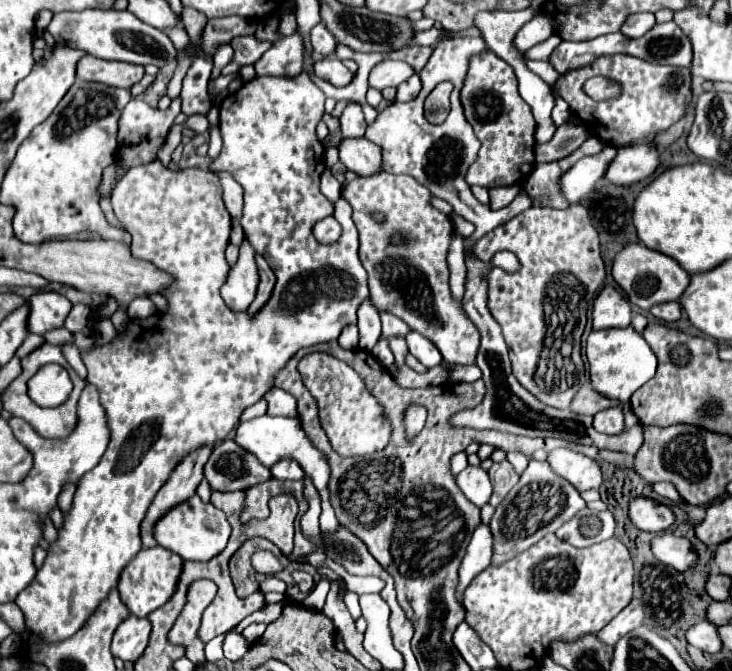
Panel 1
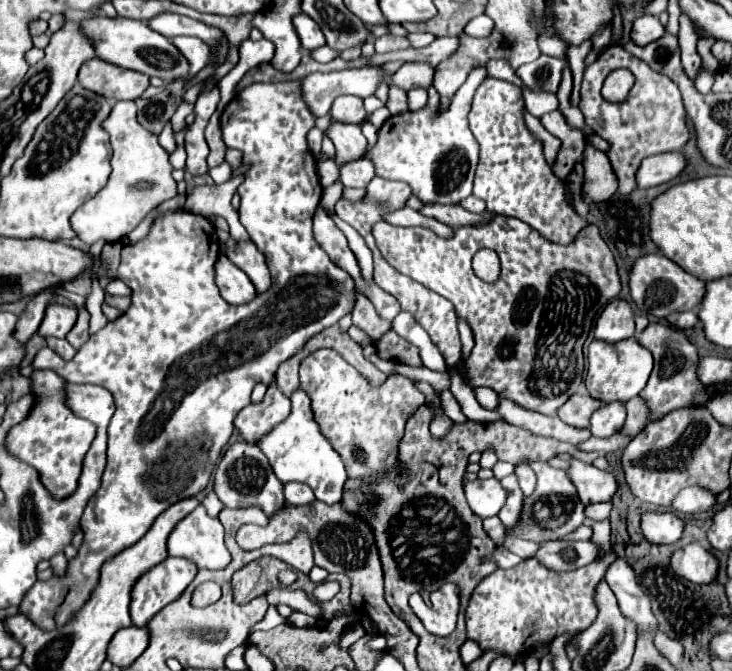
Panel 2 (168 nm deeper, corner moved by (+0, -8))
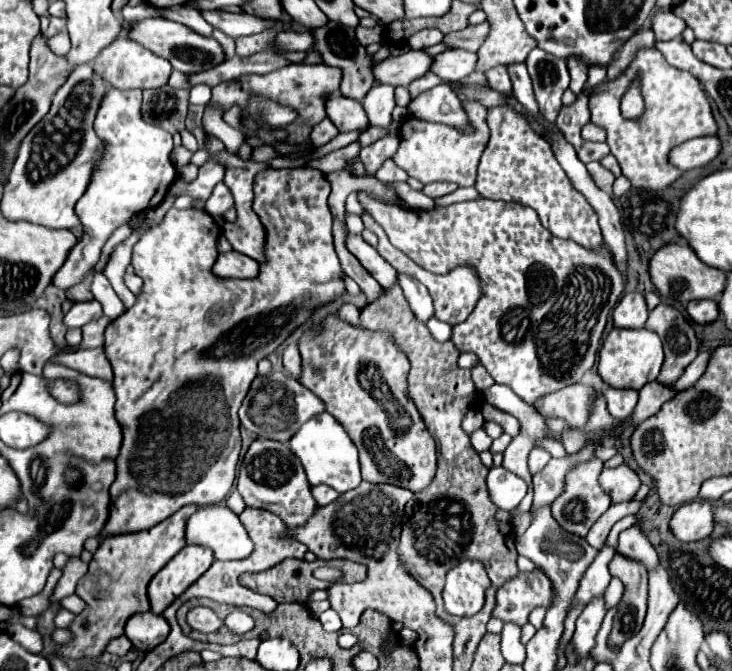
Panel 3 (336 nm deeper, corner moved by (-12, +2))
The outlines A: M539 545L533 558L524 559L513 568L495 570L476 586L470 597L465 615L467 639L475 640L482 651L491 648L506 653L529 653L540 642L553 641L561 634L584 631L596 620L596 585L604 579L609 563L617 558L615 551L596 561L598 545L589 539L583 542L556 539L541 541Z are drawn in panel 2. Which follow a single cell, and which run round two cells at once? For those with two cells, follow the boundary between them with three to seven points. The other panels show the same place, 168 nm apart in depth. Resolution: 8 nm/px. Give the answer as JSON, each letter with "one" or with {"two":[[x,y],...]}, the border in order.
{"A":{"two":[[533,557],[553,572],[568,572],[591,561],[595,561]]}}

